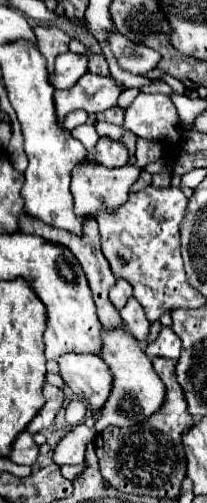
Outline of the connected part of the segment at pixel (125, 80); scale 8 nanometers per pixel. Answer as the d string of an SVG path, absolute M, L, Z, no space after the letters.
M97 40L99 42L99 46L101 46L101 52L103 52L103 56L105 56L105 60L107 60L107 64L109 64L109 69L111 76L124 85L125 88L140 88L144 85L149 85L152 83L158 83L157 79L149 79L140 75L133 75L130 72L124 71L121 69L121 66L117 64L117 60L115 60L115 56L113 56L113 52L109 52L109 46L105 44L105 40Z

